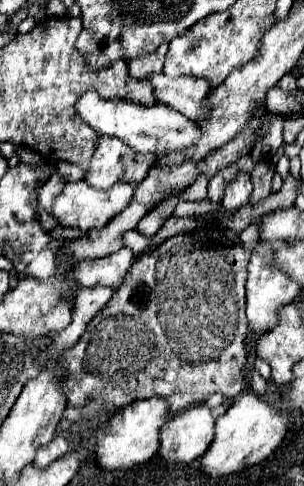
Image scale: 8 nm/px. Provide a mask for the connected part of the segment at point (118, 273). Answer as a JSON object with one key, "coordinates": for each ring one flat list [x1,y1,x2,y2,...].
{"coordinates":[[121,248,117,254,109,254,109,258,87,258,85,262,75,262,77,266,77,284,79,286,121,286,125,274,133,264,133,252,129,248]]}

